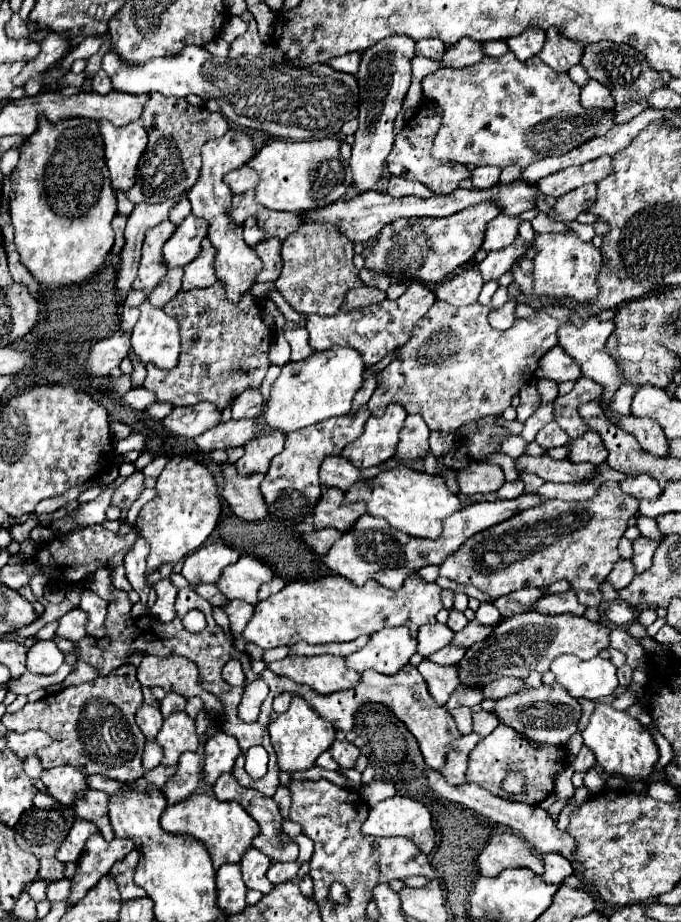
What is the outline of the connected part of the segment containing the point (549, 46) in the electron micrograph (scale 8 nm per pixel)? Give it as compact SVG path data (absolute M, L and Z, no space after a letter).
M548 29L544 47L538 53L538 57L554 71L566 73L570 67L580 63L582 53L584 53L582 45L574 45L574 41L566 41L566 37L562 37L556 29Z

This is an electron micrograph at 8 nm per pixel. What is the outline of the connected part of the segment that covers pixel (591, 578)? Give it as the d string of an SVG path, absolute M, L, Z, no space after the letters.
M604 481L592 499L572 501L570 505L534 505L482 533L476 533L442 563L442 571L444 577L460 585L470 583L492 599L524 587L548 587L560 579L566 579L572 583L572 589L584 607L598 607L602 601L598 585L608 577L614 561L618 561L618 541L626 531L628 519L636 513L638 501L634 501L634 497L626 497L616 481Z

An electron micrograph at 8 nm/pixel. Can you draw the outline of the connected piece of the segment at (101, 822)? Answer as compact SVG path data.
M86 789L86 793L74 801L74 811L76 811L76 817L84 821L92 821L100 829L106 841L114 839L114 831L108 819L108 795L106 793L96 791L96 789Z

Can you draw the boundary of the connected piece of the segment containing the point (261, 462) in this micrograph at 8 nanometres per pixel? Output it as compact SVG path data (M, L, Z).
M262 415L254 417L258 425L262 425L262 433L250 441L250 445L244 445L246 453L242 459L234 463L238 475L254 475L254 473L266 473L270 467L270 461L274 455L278 455L284 449L284 433L278 433L278 429L270 429L264 425Z

